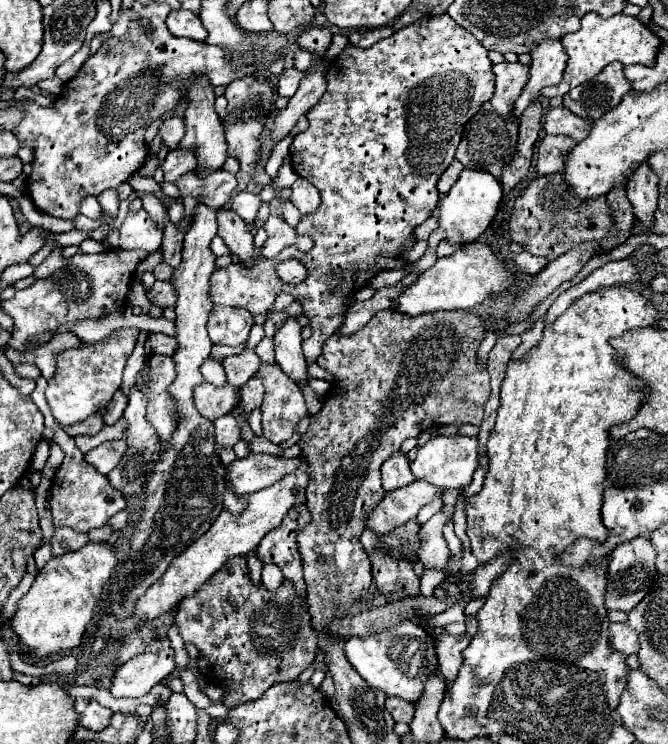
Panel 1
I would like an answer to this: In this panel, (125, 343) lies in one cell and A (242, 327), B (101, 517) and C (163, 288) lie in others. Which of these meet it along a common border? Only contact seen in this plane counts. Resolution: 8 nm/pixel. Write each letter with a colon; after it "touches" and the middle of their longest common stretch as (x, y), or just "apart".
A: apart
B: touches (49, 406)
C: apart

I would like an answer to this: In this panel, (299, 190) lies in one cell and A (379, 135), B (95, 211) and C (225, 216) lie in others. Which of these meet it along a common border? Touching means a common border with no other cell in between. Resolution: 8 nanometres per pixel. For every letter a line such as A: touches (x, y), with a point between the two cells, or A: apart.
A: touches (318, 192)
B: apart
C: apart

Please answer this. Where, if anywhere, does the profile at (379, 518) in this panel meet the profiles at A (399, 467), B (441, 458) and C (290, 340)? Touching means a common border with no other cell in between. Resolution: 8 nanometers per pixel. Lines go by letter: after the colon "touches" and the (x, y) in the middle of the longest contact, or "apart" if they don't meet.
A: touches (401, 487)
B: touches (431, 483)
C: apart

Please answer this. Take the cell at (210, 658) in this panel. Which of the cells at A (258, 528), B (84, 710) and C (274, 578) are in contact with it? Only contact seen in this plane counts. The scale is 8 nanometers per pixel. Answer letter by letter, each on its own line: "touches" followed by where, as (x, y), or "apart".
A: touches (212, 577)
B: apart
C: touches (272, 590)

